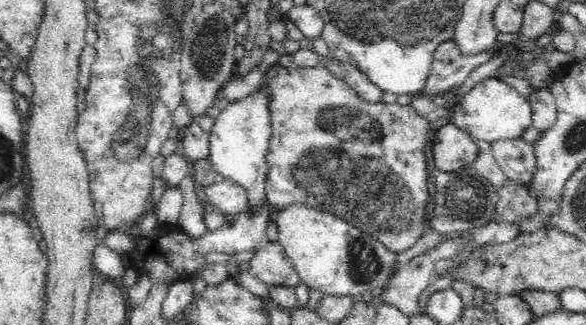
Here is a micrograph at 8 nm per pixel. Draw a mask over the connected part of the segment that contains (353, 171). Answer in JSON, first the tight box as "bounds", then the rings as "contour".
{"bounds":[262,63,432,252],"contour":[[[277,63],[269,68],[262,83],[262,86],[268,84],[268,88],[275,95],[272,102],[273,137],[268,153],[269,173],[267,174],[266,197],[277,211],[284,210],[291,204],[305,204],[317,208],[354,224],[363,232],[380,240],[393,252],[403,252],[411,248],[417,240],[421,240],[421,236],[432,228],[432,217],[429,214],[429,202],[431,202],[429,184],[431,182],[429,182],[429,164],[427,164],[427,150],[425,150],[431,124],[425,116],[417,114],[411,104],[405,106],[397,102],[390,104],[382,101],[373,104],[363,100],[344,80],[337,78],[330,70],[321,66],[298,71],[292,67],[283,68]]]}

